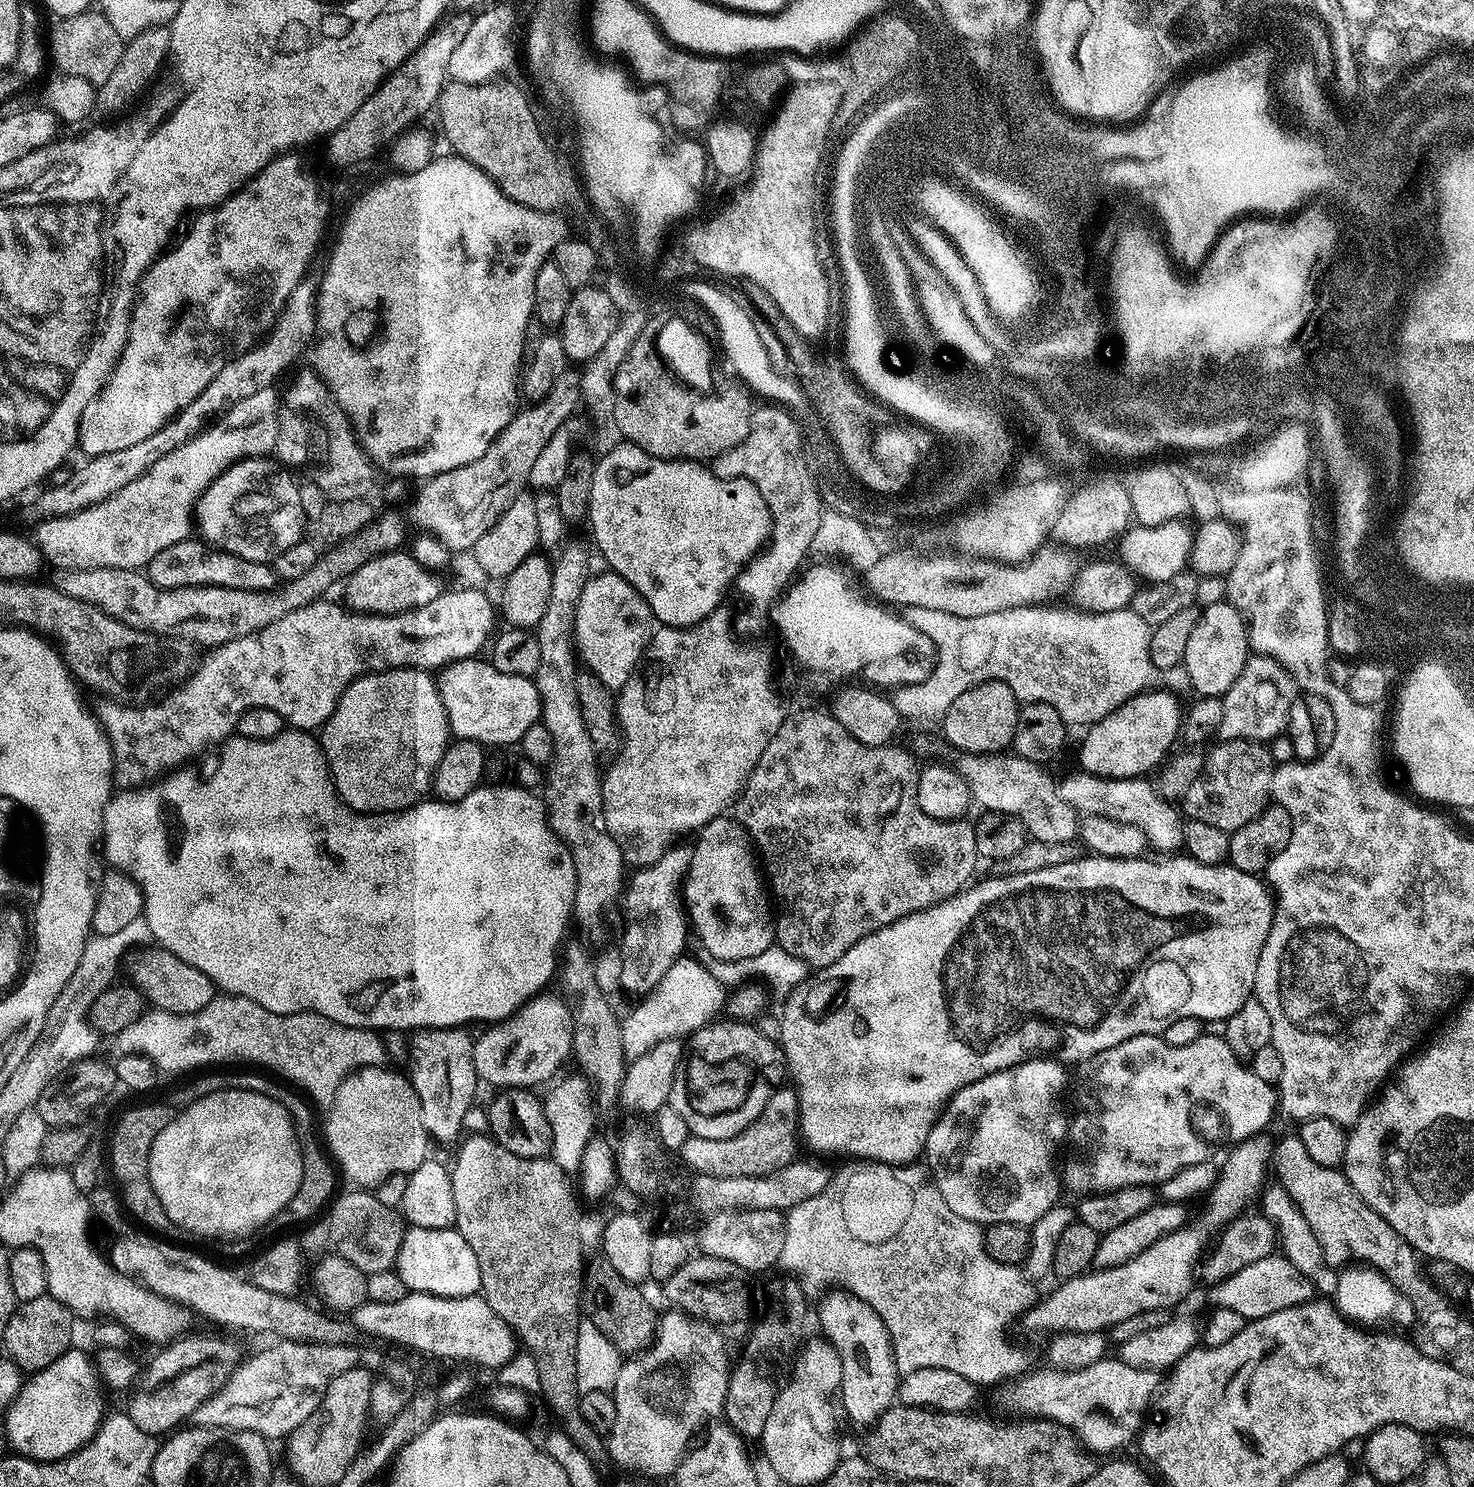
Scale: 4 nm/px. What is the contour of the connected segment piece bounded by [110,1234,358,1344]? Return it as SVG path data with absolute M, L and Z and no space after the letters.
M152 1234L140 1235L144 1236L124 1236L114 1241L110 1262L117 1270L137 1278L153 1292L189 1309L192 1307L210 1320L224 1316L228 1326L272 1334L278 1340L312 1344L352 1344L358 1336L358 1329L351 1321L329 1314L317 1305L314 1307L298 1296L262 1290L192 1250L174 1246L172 1242L165 1242Z

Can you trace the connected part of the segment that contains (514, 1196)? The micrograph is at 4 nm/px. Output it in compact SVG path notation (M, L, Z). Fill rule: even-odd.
M491 1135L472 1136L459 1145L456 1152L456 1165L451 1165L452 1185L454 1186L454 1210L456 1211L457 1232L470 1242L470 1250L474 1250L474 1258L478 1258L480 1271L480 1292L484 1300L498 1314L498 1318L512 1327L517 1341L526 1347L527 1355L532 1357L538 1374L539 1395L544 1395L550 1411L556 1415L559 1431L565 1432L586 1454L593 1467L604 1470L609 1467L608 1446L605 1437L586 1418L582 1418L580 1409L580 1387L576 1381L578 1366L576 1351L578 1350L578 1326L582 1319L582 1293L584 1290L585 1241L580 1240L582 1229L580 1216L576 1213L576 1200L572 1197L574 1184L569 1173L562 1170L551 1158L522 1158L518 1154L510 1154L506 1146L502 1146Z

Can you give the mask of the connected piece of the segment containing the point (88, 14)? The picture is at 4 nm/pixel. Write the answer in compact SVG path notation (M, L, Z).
M89 10L73 16L61 16L55 21L52 33L46 36L46 52L57 73L61 76L86 78L86 82L99 86L114 71L122 56L125 41L106 22L103 12Z

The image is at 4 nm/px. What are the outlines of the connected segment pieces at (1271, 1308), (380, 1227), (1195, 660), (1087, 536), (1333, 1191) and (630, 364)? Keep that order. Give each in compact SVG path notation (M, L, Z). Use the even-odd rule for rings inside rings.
M1273 1254L1254 1262L1250 1266L1242 1266L1238 1274L1230 1274L1230 1278L1220 1280L1211 1285L1212 1304L1218 1308L1235 1310L1246 1318L1278 1314L1278 1310L1290 1310L1290 1306L1298 1306L1313 1299L1314 1287L1309 1277L1302 1274L1293 1262L1283 1254Z
M352 1190L356 1192L341 1191L339 1195L331 1201L327 1209L328 1216L328 1240L332 1243L331 1251L346 1258L351 1265L356 1266L358 1270L370 1274L389 1271L396 1263L396 1254L402 1244L402 1238L406 1231L405 1221L402 1219L399 1211L395 1207L387 1208L372 1190Z
M1227 602L1215 604L1201 611L1198 618L1198 626L1194 626L1194 631L1190 633L1190 639L1186 645L1182 672L1188 675L1188 680L1192 683L1192 688L1196 691L1195 695L1197 697L1223 697L1224 692L1230 690L1230 686L1234 686L1234 678L1238 678L1238 674L1242 674L1249 655L1248 626L1244 623L1244 615L1236 607Z
M1092 480L1085 488L1078 487L1074 495L1062 506L1051 530L1051 539L1065 549L1100 548L1124 535L1133 523L1128 485L1120 480Z
M1299 1135L1286 1136L1273 1147L1273 1163L1277 1181L1295 1202L1310 1230L1320 1244L1326 1265L1342 1268L1351 1264L1365 1264L1377 1270L1400 1294L1409 1298L1414 1314L1424 1317L1428 1304L1440 1308L1438 1290L1430 1280L1418 1271L1415 1249L1397 1234L1393 1227L1377 1211L1362 1199L1343 1171L1318 1166L1303 1147Z
M650 344L634 350L632 346L626 354L625 361L618 366L614 378L616 401L612 420L621 432L623 439L629 444L646 450L646 454L657 456L663 460L694 460L710 462L718 454L738 446L746 438L750 430L750 418L754 411L753 401L744 404L740 396L724 396L724 400L707 400L703 391L697 390L681 382L676 373L665 364L660 352L650 350Z

